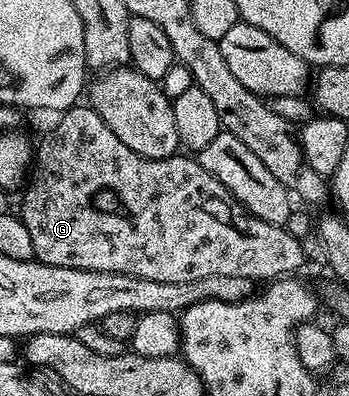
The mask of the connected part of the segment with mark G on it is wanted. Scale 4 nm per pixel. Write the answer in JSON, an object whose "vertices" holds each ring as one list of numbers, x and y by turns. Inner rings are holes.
{"vertices":[[74,105,60,116,61,119,49,131,49,136,35,147,35,162,31,168,31,178,24,188,25,200,21,203,19,217,23,225,27,225,27,233,31,233,31,245,35,259,47,266,63,266,67,269,99,270,111,274,127,274,131,277,147,278,157,282,191,282,200,278,216,276,243,277,254,283,272,281,276,278,290,276,297,273,307,260,303,253,301,240,287,233,282,224,269,223,259,220,252,215,245,206,233,196,196,158,185,153,176,153,168,159,145,159,139,153,132,152,107,127,107,122,99,113,95,113,88,105]]}

